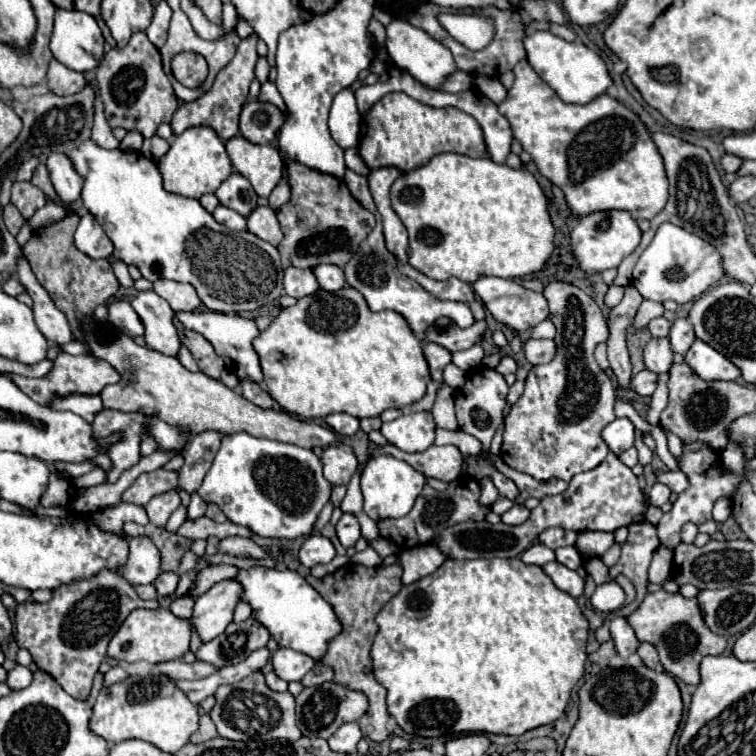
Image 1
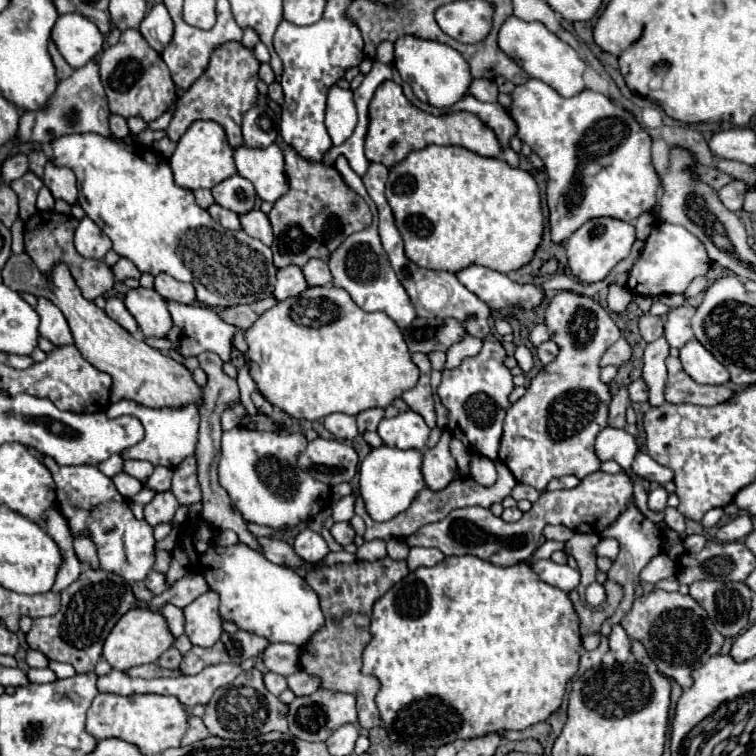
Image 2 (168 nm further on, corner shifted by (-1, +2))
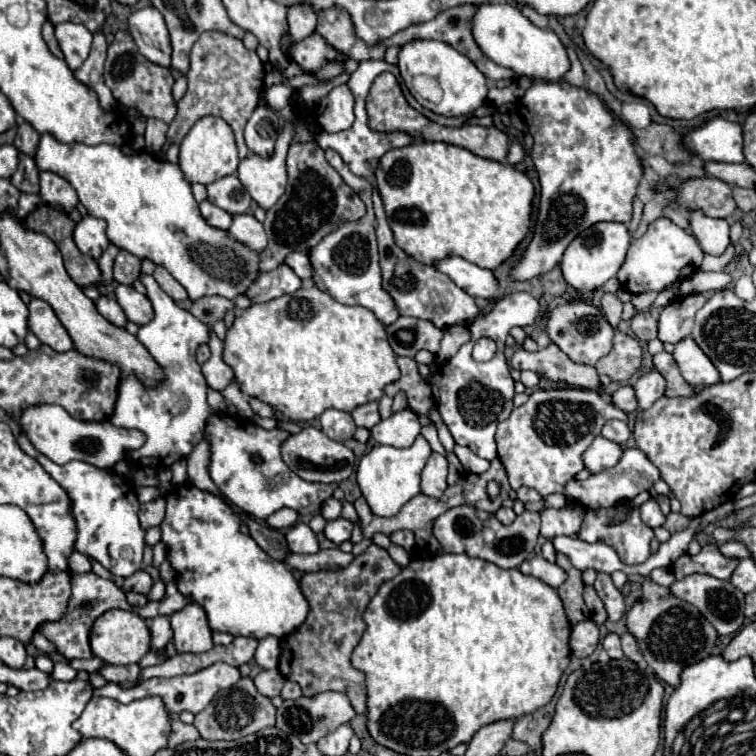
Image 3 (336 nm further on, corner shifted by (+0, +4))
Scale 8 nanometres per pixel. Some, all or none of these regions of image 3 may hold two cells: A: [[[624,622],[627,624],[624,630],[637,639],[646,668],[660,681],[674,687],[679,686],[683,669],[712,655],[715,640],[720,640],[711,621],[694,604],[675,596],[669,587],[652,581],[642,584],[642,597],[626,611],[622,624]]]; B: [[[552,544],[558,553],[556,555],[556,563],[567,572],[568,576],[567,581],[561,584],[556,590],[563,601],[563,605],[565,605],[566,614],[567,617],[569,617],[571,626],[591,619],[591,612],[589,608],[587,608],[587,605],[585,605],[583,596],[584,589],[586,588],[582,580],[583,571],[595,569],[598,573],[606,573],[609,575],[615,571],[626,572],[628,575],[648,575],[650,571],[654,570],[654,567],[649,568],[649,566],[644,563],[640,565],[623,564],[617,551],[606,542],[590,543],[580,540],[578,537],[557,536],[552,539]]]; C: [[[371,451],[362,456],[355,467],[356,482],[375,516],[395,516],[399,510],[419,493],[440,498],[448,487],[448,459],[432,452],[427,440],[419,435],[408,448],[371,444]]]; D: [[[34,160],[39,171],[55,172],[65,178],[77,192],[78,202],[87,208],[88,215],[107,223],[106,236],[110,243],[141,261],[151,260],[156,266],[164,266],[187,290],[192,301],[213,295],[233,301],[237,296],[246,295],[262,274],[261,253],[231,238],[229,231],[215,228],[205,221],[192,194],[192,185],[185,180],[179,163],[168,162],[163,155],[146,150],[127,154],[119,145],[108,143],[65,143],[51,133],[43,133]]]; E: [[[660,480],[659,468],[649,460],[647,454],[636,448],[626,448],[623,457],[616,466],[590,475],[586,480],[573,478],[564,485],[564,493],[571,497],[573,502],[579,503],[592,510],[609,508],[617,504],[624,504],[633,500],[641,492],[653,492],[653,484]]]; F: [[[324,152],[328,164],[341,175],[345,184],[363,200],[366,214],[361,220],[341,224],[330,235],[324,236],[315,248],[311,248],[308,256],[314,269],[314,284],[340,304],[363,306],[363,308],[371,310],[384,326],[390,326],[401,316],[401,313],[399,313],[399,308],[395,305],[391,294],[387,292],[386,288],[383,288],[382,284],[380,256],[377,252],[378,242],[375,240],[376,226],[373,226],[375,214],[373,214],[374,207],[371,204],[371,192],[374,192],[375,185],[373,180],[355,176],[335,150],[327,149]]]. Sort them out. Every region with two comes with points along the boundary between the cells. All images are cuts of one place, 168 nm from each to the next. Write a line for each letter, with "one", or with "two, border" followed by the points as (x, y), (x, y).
A: one
B: two, border (558, 553), (562, 552), (582, 571)
C: two, border (432, 453), (428, 456), (420, 472), (419, 485), (421, 492)
D: one
E: one
F: one

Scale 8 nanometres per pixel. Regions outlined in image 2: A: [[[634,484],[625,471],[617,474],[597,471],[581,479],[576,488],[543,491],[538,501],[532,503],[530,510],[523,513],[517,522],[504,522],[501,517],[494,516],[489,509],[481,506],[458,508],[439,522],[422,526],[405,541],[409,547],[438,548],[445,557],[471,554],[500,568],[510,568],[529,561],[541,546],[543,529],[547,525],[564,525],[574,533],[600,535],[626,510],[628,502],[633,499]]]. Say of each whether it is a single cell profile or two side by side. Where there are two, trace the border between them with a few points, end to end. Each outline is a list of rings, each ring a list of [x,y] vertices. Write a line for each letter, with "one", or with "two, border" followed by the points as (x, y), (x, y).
A: one

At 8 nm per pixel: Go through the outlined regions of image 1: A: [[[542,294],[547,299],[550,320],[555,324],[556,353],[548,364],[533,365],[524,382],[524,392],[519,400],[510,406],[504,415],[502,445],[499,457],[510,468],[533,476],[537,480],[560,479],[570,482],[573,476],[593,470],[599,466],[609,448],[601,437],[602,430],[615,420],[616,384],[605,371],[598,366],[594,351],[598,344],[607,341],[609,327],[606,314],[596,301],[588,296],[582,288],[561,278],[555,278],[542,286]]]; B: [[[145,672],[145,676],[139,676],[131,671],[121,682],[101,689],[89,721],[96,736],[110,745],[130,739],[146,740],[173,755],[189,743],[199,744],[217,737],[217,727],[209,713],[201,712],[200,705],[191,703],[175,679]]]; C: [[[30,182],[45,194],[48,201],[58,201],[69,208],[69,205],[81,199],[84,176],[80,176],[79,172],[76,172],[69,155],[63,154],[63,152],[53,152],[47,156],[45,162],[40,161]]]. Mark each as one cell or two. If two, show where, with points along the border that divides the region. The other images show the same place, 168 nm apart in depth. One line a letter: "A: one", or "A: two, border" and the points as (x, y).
A: one
B: two, border (201, 712), (198, 728), (190, 737), (190, 742)
C: two, border (45, 162), (46, 170), (58, 200)

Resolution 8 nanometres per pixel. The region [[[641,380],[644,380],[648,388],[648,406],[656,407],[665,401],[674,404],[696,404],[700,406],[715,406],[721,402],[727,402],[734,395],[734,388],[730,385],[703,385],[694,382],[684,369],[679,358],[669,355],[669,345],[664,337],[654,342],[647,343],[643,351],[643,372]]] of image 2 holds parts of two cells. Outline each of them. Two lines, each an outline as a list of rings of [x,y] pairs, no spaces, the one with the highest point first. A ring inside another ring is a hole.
[[[664,337],[654,342],[647,343],[643,351],[643,372],[641,380],[644,380],[648,388],[648,406],[661,406],[665,402],[665,387],[667,384],[667,361],[669,345]]]
[[[668,355],[665,364],[667,367],[665,401],[667,402],[715,406],[727,402],[734,395],[734,388],[730,385],[703,385],[694,382],[684,372],[678,357]]]

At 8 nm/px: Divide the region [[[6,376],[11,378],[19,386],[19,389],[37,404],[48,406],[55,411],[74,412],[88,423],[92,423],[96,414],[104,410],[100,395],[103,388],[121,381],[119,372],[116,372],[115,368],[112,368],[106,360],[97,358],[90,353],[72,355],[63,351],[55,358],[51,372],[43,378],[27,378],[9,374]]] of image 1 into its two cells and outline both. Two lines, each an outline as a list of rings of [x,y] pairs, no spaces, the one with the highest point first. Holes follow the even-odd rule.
[[[63,351],[55,358],[51,372],[47,373],[47,376],[43,378],[27,378],[9,374],[6,376],[11,378],[11,380],[19,386],[19,389],[22,390],[24,394],[27,394],[31,400],[43,406],[48,406],[49,402],[55,396],[66,396],[66,394],[73,392],[100,395],[100,392],[102,392],[105,386],[117,384],[121,381],[119,372],[116,372],[115,368],[112,368],[111,364],[108,364],[106,360],[97,358],[90,353],[85,355],[72,355]]]
[[[73,392],[66,396],[55,396],[48,405],[51,410],[70,411],[92,423],[98,412],[104,410],[101,395],[88,395]]]

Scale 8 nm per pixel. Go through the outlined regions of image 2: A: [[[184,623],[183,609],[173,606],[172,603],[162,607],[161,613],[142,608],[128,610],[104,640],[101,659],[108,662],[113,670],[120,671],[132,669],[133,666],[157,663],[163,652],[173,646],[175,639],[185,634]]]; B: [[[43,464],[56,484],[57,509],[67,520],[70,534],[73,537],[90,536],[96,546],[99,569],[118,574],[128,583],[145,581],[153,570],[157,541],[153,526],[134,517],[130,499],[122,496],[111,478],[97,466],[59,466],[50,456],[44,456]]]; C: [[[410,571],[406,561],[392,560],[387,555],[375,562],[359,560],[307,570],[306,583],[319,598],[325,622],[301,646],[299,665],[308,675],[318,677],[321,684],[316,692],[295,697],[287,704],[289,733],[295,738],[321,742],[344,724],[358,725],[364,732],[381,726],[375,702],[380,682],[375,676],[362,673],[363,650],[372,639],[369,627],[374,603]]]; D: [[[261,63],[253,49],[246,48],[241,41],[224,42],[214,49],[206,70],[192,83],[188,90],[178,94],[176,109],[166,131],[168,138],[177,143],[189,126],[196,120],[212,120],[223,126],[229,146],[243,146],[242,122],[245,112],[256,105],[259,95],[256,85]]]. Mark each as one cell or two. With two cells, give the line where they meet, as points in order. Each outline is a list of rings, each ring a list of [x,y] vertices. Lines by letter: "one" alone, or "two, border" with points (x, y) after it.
A: two, border (161, 613), (167, 629), (174, 639)
B: one
C: two, border (320, 687), (348, 692), (355, 700), (358, 724)
D: one

